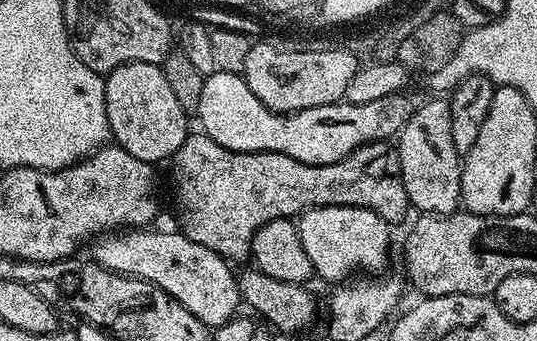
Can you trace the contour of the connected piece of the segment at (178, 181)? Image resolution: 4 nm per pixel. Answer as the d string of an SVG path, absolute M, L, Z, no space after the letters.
M190 133L174 153L171 166L173 187L177 190L181 234L199 245L207 245L207 249L222 255L226 261L248 260L253 250L255 233L267 225L267 221L293 219L312 207L351 205L359 209L371 209L371 213L379 213L379 217L391 225L410 218L411 204L401 180L397 148L385 141L365 143L339 161L312 167L309 163L295 161L295 157L287 157L282 151L232 151L216 143L210 135Z

